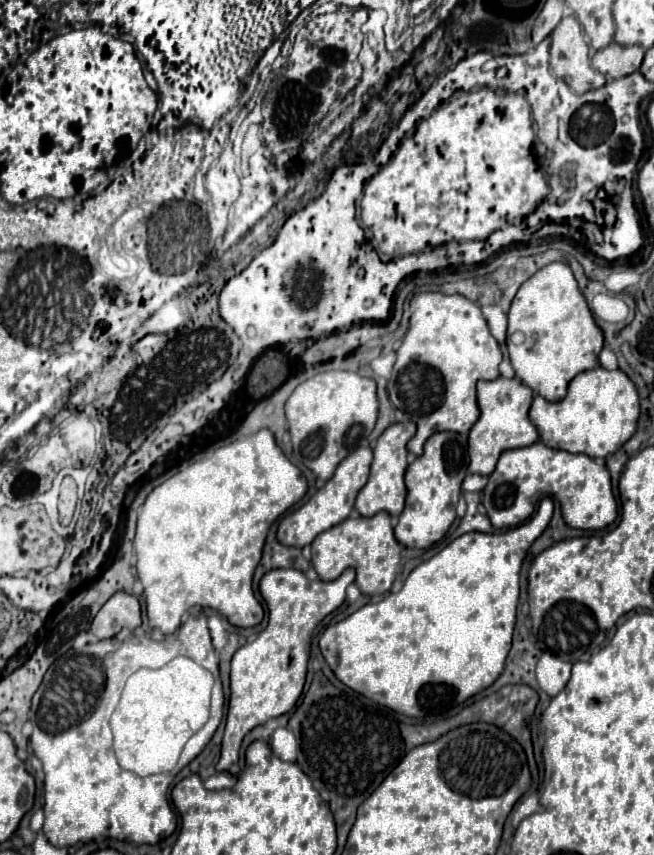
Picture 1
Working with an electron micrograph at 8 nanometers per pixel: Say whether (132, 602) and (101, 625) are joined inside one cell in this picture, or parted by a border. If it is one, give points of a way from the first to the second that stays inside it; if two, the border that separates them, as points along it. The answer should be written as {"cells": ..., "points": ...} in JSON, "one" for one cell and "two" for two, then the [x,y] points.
{"cells":"one","points":[[113,606]]}

